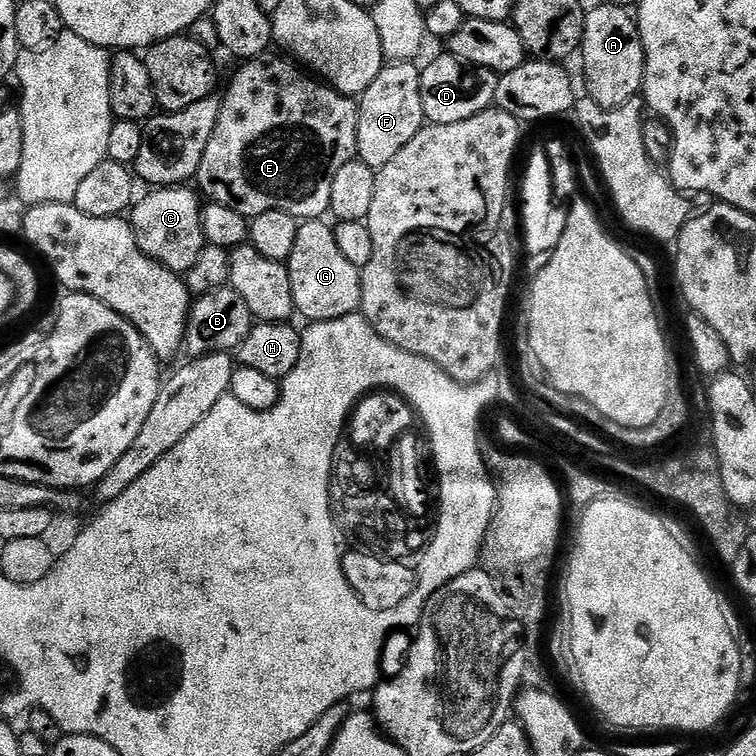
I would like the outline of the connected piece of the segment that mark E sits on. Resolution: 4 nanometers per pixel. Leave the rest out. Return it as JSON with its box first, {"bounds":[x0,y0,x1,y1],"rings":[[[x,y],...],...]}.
{"bounds":[194,55,360,222],"rings":[[[272,55],[243,61],[233,74],[228,93],[220,100],[218,122],[214,134],[210,134],[210,142],[206,142],[206,154],[202,154],[202,166],[198,166],[194,180],[200,183],[199,191],[205,197],[208,195],[211,203],[230,206],[230,210],[238,210],[238,214],[249,218],[270,210],[282,210],[300,222],[318,220],[330,209],[334,174],[338,174],[346,162],[357,159],[360,110],[353,97],[344,96],[313,78],[291,59]]]}

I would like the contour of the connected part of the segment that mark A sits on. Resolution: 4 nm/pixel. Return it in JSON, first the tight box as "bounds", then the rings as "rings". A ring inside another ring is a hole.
{"bounds":[578,2,644,108],"rings":[[[604,2],[597,8],[589,7],[584,18],[584,33],[578,53],[584,63],[587,95],[603,108],[617,108],[641,95],[644,86],[644,47],[636,28],[633,13]]]}

